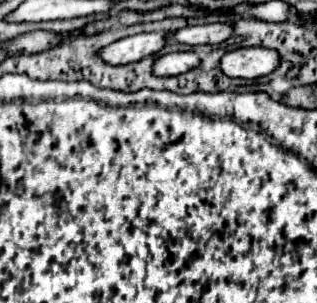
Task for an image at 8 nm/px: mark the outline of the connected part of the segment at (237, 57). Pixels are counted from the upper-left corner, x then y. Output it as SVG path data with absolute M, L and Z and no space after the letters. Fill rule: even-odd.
M239 48L221 58L223 74L231 78L259 78L279 66L279 54L267 48Z

